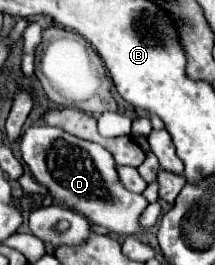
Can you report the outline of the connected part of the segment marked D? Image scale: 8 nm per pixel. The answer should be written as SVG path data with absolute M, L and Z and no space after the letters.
M31 125L19 141L21 159L29 167L33 179L49 189L49 195L61 205L79 211L91 223L101 225L117 235L143 235L147 229L139 223L149 201L123 187L111 153L99 143L89 143L49 125Z

